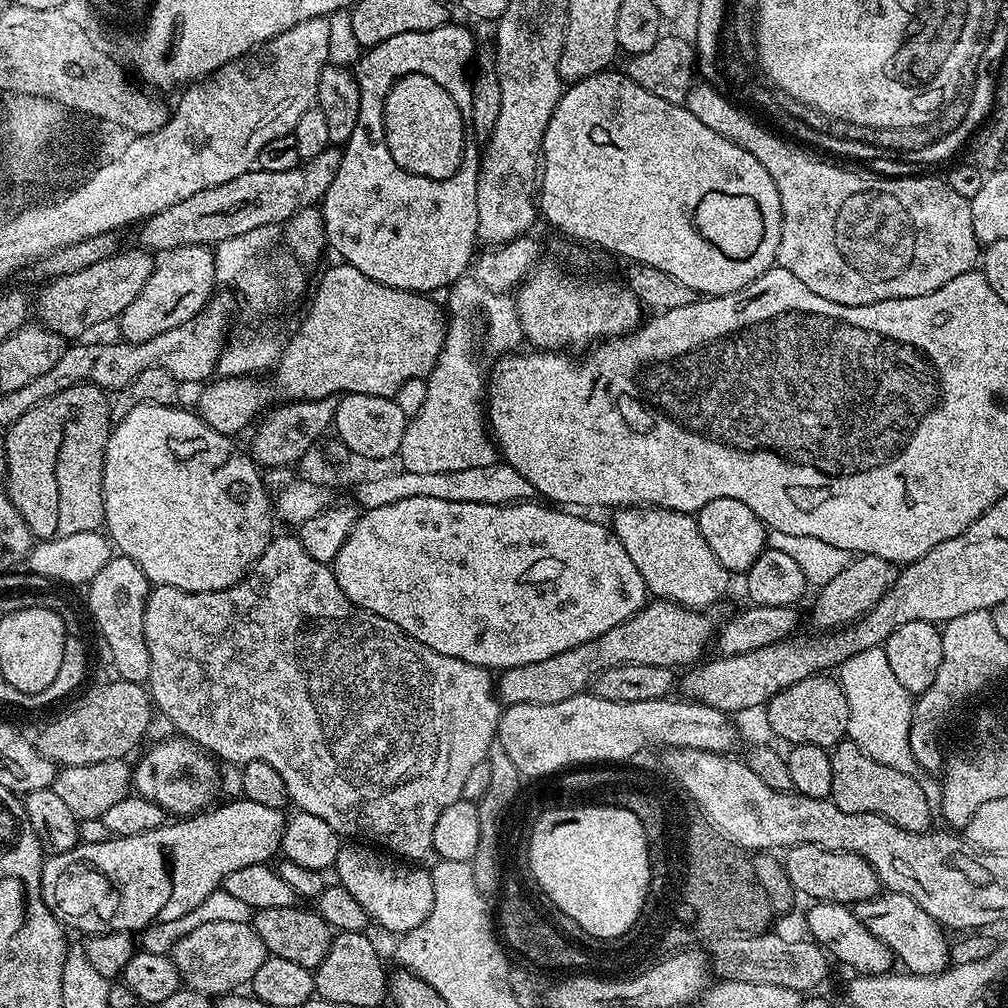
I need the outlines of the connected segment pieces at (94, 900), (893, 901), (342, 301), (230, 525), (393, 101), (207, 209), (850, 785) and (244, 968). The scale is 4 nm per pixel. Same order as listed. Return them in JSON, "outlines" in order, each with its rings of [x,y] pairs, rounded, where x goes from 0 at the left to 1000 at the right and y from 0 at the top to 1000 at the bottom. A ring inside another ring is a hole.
{"outlines":[[[[241,792],[195,806],[193,810],[175,812],[159,821],[145,823],[145,827],[112,829],[105,835],[76,837],[64,845],[49,848],[42,859],[42,891],[64,922],[87,925],[88,930],[103,929],[106,925],[138,927],[150,917],[173,915],[181,907],[188,907],[192,899],[204,895],[221,878],[224,867],[241,863],[244,859],[267,856],[270,848],[279,844],[284,810],[277,802],[260,800]]],[[[884,883],[874,884],[872,889],[865,893],[857,893],[847,901],[851,915],[867,927],[884,942],[886,949],[893,952],[902,964],[910,964],[912,968],[931,966],[941,959],[942,933],[939,933],[938,922],[930,913],[923,911],[907,891],[899,891],[899,887]]],[[[333,260],[330,266],[321,266],[301,311],[302,318],[297,319],[286,334],[278,356],[272,362],[275,387],[286,399],[318,397],[346,389],[392,394],[401,380],[425,374],[439,345],[442,310],[429,298],[432,297],[425,292],[404,290],[371,280],[371,276],[363,276],[359,268],[351,268],[351,264],[340,260]]],[[[142,401],[141,403],[133,403],[133,407],[129,407],[129,411],[125,411],[125,415],[114,418],[113,424],[107,430],[107,441],[105,442],[105,454],[103,455],[103,519],[102,523],[105,525],[106,531],[109,533],[110,539],[113,541],[116,549],[128,552],[137,563],[141,565],[141,569],[145,569],[148,580],[154,581],[160,579],[161,581],[173,581],[177,585],[185,585],[186,587],[211,587],[212,585],[220,585],[232,581],[238,576],[241,571],[246,570],[246,564],[254,559],[254,555],[260,550],[260,546],[264,546],[264,542],[270,537],[272,525],[270,525],[270,516],[272,517],[272,504],[268,499],[268,488],[262,485],[262,476],[259,465],[256,463],[253,456],[245,447],[242,448],[234,441],[235,438],[229,433],[221,433],[216,427],[212,427],[203,419],[193,408],[186,409],[183,403],[161,403],[160,401]]],[[[414,71],[403,73],[383,93],[381,136],[387,157],[399,169],[419,177],[441,179],[456,168],[460,156],[462,115],[454,109],[454,101],[431,77]]],[[[326,145],[319,149],[319,153],[299,161],[292,169],[280,169],[275,173],[254,167],[244,173],[236,173],[236,177],[228,181],[197,189],[191,195],[181,197],[142,219],[137,226],[138,245],[155,252],[187,243],[210,244],[258,224],[284,219],[295,208],[313,205],[320,199],[338,161],[338,148]]],[[[836,733],[823,746],[827,776],[825,777],[824,795],[831,800],[831,804],[839,804],[843,808],[862,806],[871,808],[883,815],[887,815],[895,823],[904,825],[919,825],[926,820],[925,810],[927,804],[917,787],[917,778],[909,770],[900,770],[883,760],[875,760],[875,756],[867,756],[846,734]]],[[[204,915],[204,919],[195,919],[181,931],[169,945],[176,959],[180,973],[193,984],[207,990],[217,990],[231,982],[245,977],[256,966],[256,958],[267,949],[260,931],[253,925],[249,916],[240,915]]]]}

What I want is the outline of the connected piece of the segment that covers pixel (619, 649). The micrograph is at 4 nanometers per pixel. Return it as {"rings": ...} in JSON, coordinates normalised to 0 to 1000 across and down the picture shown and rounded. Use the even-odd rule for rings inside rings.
{"rings":[[[651,593],[640,598],[639,602],[634,607],[630,607],[621,617],[609,621],[609,625],[601,625],[601,629],[597,629],[585,637],[577,637],[577,641],[569,641],[569,645],[558,645],[558,649],[538,653],[538,657],[526,657],[526,661],[510,661],[499,664],[491,676],[490,683],[495,693],[501,699],[562,696],[562,692],[574,690],[597,665],[603,665],[605,661],[632,659],[633,661],[661,661],[668,665],[675,665],[680,661],[689,660],[699,650],[699,648],[697,649],[698,638],[701,635],[703,638],[707,631],[708,619],[706,623],[706,615],[702,609],[676,599],[670,599],[668,595]]]}

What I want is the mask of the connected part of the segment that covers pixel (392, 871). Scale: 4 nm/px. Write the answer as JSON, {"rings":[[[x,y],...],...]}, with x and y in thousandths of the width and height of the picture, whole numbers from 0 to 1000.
{"rings":[[[345,835],[333,849],[332,865],[332,872],[347,883],[347,891],[355,894],[366,914],[374,913],[385,925],[407,925],[428,907],[431,879],[424,860],[398,855],[361,835]]]}

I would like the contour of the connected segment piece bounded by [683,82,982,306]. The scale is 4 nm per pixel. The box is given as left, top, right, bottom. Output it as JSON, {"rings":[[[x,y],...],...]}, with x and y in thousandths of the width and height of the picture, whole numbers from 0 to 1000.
{"rings":[[[688,82],[687,88],[683,90],[683,95],[678,101],[678,106],[682,107],[685,113],[688,113],[688,117],[692,117],[692,121],[696,121],[696,125],[704,125],[704,129],[708,129],[708,133],[716,133],[716,137],[728,141],[728,145],[736,145],[736,149],[740,149],[740,153],[748,153],[748,157],[752,157],[752,161],[756,161],[756,165],[760,165],[760,173],[764,173],[764,177],[768,177],[768,185],[772,185],[772,196],[776,200],[776,232],[772,240],[770,262],[784,268],[784,272],[788,272],[788,276],[792,276],[792,280],[796,280],[796,284],[800,284],[800,288],[812,292],[812,296],[819,296],[819,300],[831,300],[835,304],[855,304],[887,296],[911,296],[915,292],[923,292],[927,288],[938,284],[938,280],[942,280],[942,276],[950,276],[950,272],[958,272],[969,265],[974,254],[974,243],[966,232],[964,203],[958,196],[954,196],[954,192],[950,192],[950,188],[941,185],[939,178],[933,176],[932,179],[929,175],[897,175],[894,179],[880,179],[879,176],[868,175],[865,171],[844,171],[841,167],[820,163],[819,160],[813,159],[812,156],[805,155],[802,151],[797,151],[797,149],[802,150],[797,146],[785,147],[777,134],[774,134],[775,136],[769,135],[764,128],[757,127],[748,116],[741,115],[732,104],[725,103],[712,88],[705,87],[702,83],[705,82]]]}

